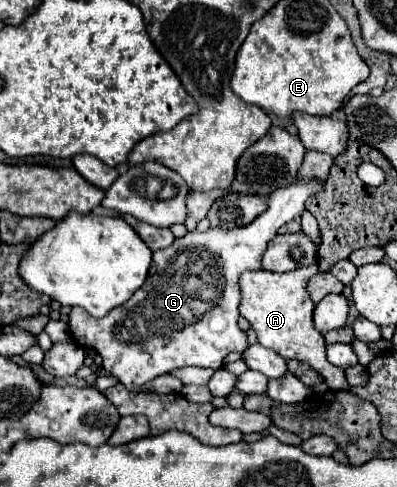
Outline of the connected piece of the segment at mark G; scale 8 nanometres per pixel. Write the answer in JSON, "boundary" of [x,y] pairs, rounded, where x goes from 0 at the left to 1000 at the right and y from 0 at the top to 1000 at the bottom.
{"boundary":[[[806,370],[710,386],[675,402],[675,431],[635,460],[589,472],[489,472],[448,489],[433,505],[388,517],[373,575],[317,624],[292,628],[262,653],[237,653],[196,628],[176,637],[171,674],[181,698],[207,715],[237,715],[257,731],[262,760],[297,772],[322,801],[423,768],[438,756],[559,756],[579,723],[610,723],[625,710],[620,686],[599,674],[605,563],[655,554],[660,522],[700,468],[756,448],[771,407],[806,386]]]}

